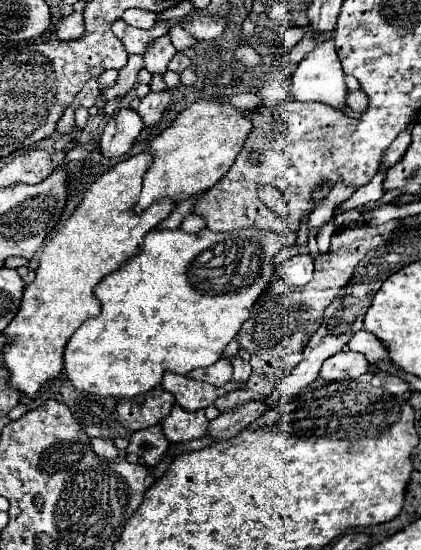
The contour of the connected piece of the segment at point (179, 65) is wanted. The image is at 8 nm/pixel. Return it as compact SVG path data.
M176 53L174 55L174 59L170 61L170 65L168 65L168 69L172 69L172 71L176 71L176 73L182 73L188 65L190 65L192 61L188 59L188 55L184 55L184 53Z

